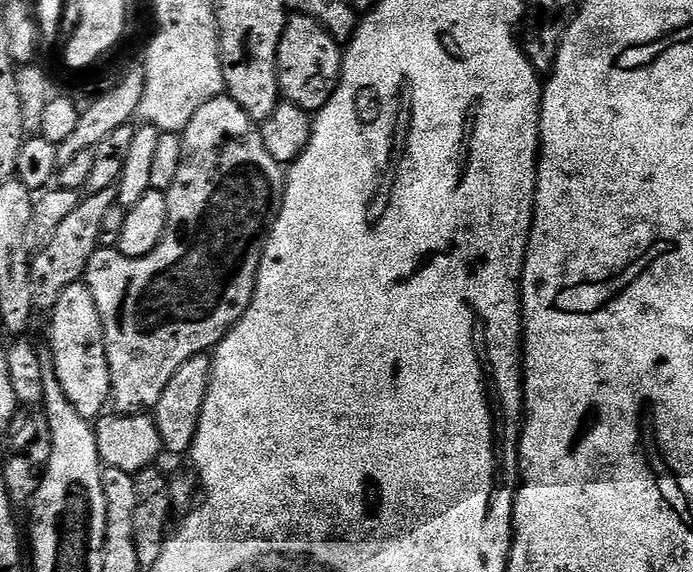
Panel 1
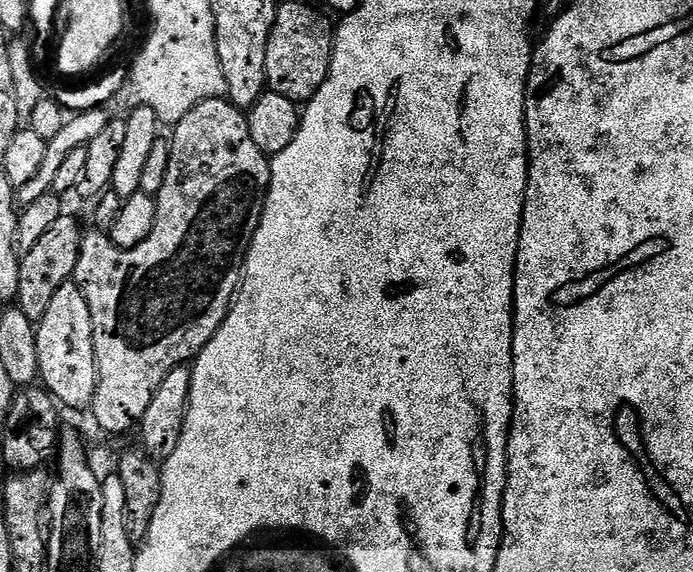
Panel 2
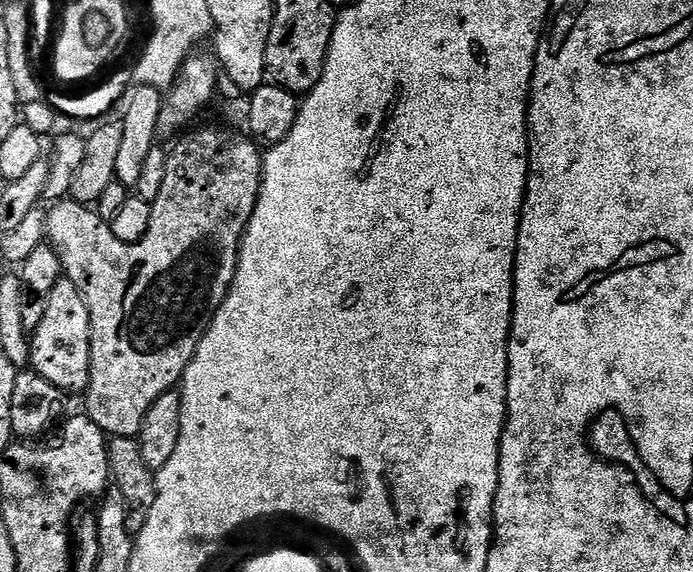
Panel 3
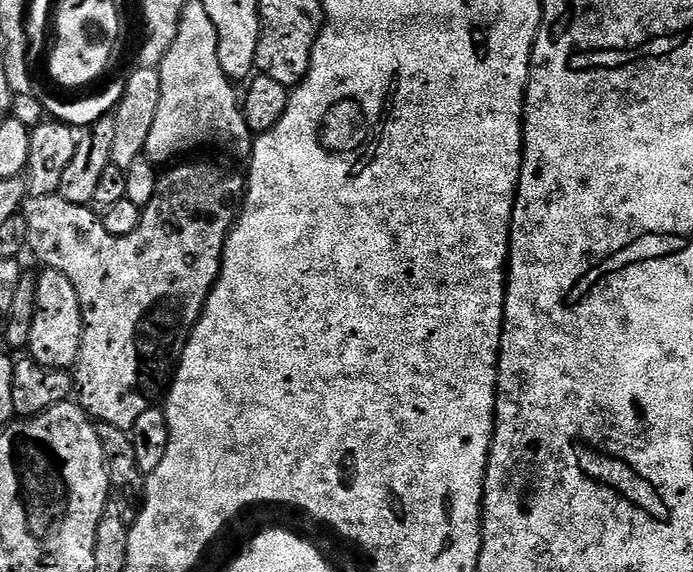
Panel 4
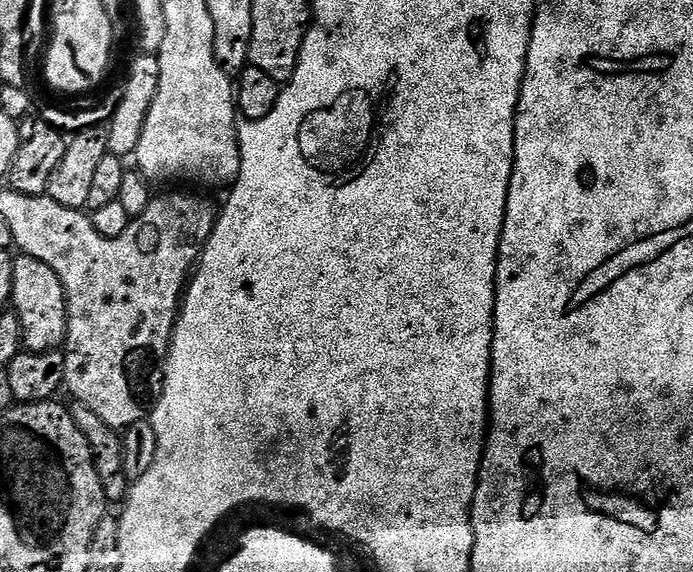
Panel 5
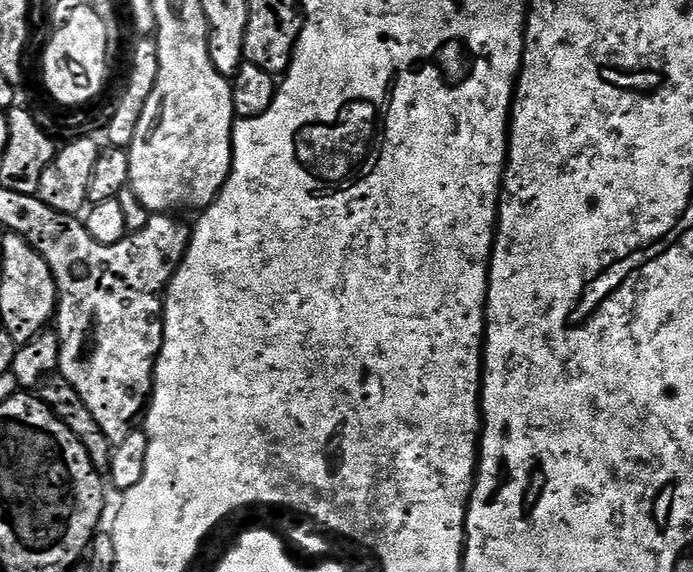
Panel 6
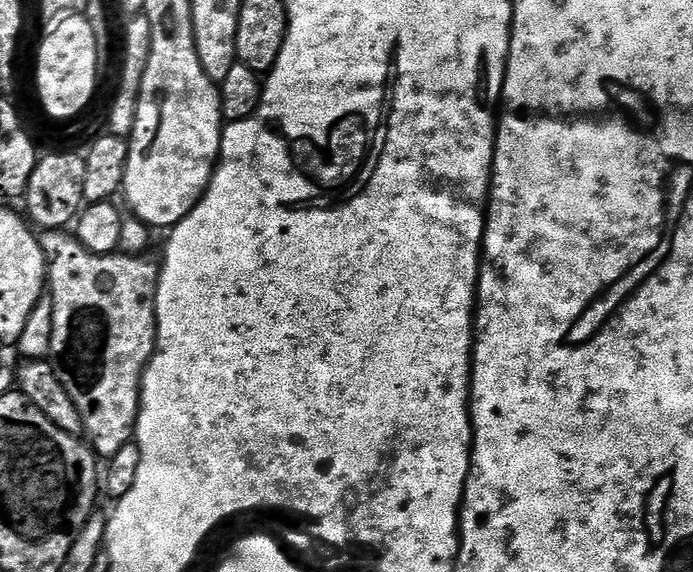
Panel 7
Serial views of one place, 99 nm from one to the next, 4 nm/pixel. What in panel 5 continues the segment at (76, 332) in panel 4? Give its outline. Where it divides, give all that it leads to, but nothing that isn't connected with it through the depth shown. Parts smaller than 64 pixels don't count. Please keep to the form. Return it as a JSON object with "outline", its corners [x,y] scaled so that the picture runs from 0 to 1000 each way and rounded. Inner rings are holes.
{"outline":[[[33,444],[22,449],[20,507],[16,537],[32,563],[35,608],[42,615],[72,615],[85,610],[98,593],[98,512],[92,509],[92,495],[66,465],[66,458],[55,458],[55,451],[43,451]]]}

